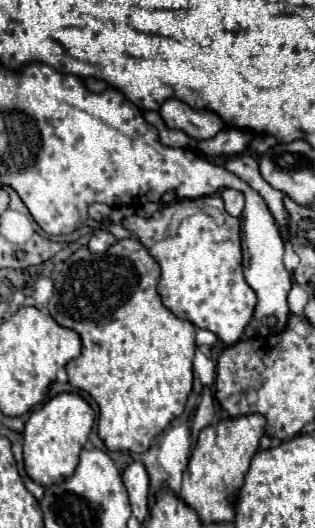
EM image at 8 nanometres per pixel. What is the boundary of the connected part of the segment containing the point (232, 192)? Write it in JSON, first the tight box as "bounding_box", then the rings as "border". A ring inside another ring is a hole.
{"bounding_box":[221,189,245,217],"border":[[[223,189],[223,191],[221,191],[221,197],[223,197],[223,201],[225,201],[227,213],[233,215],[233,217],[239,217],[241,211],[243,211],[243,205],[245,205],[245,203],[243,203],[243,193],[237,191],[237,189]]]}

